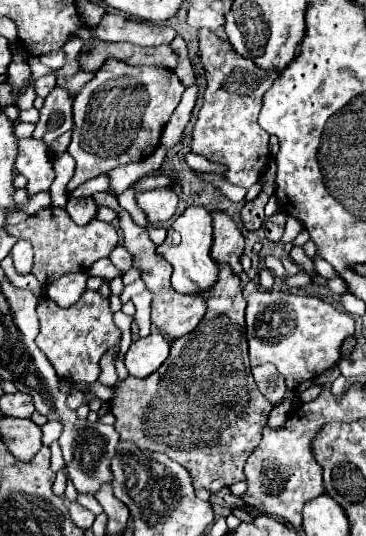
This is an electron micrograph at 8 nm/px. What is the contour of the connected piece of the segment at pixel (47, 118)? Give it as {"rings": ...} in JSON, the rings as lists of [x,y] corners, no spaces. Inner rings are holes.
{"rings":[[[55,87],[47,95],[45,105],[39,111],[41,115],[39,115],[39,121],[35,125],[33,137],[41,139],[45,145],[51,145],[59,135],[69,131],[73,125],[71,103],[73,103],[73,99],[69,97],[69,93]]]}

